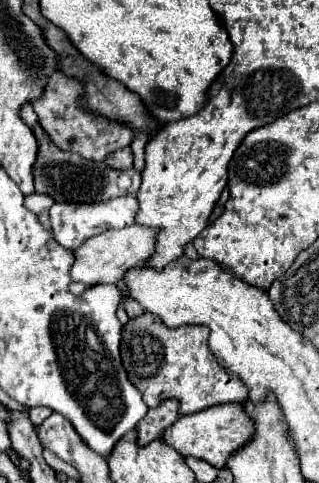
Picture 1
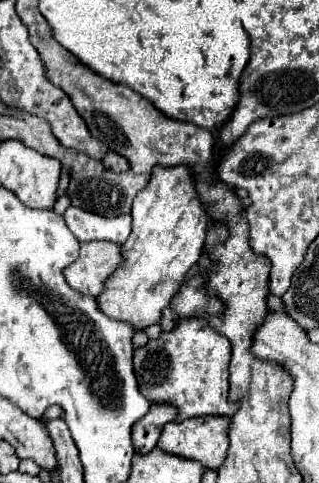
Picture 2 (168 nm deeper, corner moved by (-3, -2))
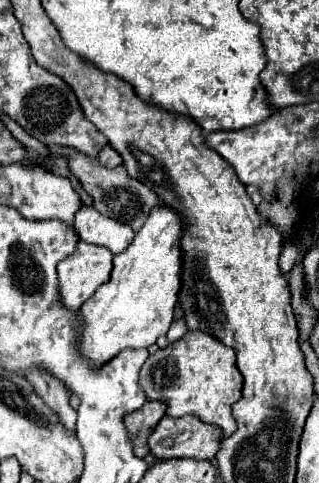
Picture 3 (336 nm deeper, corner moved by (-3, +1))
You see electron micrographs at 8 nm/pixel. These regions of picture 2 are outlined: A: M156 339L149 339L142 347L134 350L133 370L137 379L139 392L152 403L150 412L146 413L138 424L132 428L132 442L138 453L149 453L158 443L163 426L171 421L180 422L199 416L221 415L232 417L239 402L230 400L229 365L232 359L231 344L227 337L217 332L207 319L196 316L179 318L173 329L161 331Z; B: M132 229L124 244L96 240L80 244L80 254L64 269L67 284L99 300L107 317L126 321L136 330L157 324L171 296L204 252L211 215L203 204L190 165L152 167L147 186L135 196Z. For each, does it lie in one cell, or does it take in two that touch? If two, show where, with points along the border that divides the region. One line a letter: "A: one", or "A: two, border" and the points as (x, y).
A: two, border (152, 404), (163, 402), (172, 404), (177, 409), (176, 420)
B: two, border (122, 244), (121, 251), (124, 260), (106, 279), (101, 292), (95, 297)

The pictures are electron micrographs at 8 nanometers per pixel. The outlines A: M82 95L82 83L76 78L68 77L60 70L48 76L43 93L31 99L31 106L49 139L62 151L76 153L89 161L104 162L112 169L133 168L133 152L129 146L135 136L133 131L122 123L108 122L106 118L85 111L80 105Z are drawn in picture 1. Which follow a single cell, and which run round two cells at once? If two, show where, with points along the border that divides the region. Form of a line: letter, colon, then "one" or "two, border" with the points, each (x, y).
A: two, border (128, 146), (114, 150), (103, 161)

